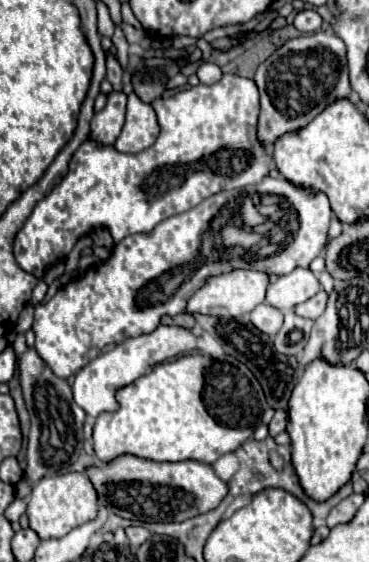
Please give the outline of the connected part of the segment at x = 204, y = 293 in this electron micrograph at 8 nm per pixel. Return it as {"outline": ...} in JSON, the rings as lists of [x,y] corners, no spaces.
{"outline":[[[235,270],[223,276],[213,276],[207,280],[203,288],[199,288],[187,302],[189,314],[207,314],[207,316],[223,316],[235,318],[249,314],[255,306],[265,302],[265,290],[269,284],[269,276],[265,272],[251,272],[251,270]]]}

